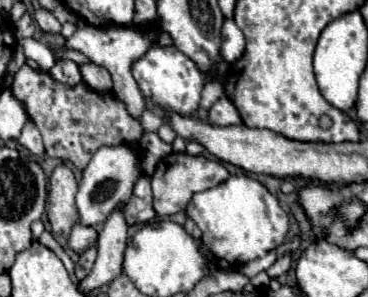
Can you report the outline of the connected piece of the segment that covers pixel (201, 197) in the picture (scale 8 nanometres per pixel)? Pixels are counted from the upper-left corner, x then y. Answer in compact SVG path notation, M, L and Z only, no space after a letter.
M231 175L217 187L195 193L187 205L187 217L201 229L203 245L215 257L225 259L233 267L265 257L285 241L289 231L289 215L281 209L277 197L271 195L257 179L247 175Z

